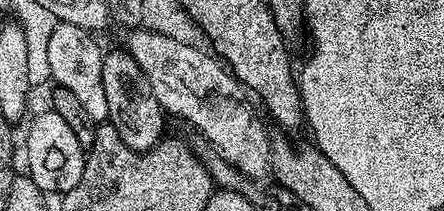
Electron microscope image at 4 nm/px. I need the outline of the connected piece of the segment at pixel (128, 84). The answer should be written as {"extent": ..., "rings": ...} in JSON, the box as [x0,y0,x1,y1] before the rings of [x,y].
{"extent":[101,51,164,152],"rings":[[[104,51],[101,87],[105,90],[105,103],[109,106],[107,120],[115,127],[117,134],[121,134],[121,142],[125,142],[125,146],[138,152],[147,152],[164,139],[163,107],[157,102],[157,94],[153,94],[153,86],[149,86],[149,78],[145,78],[141,66],[127,51]]]}

